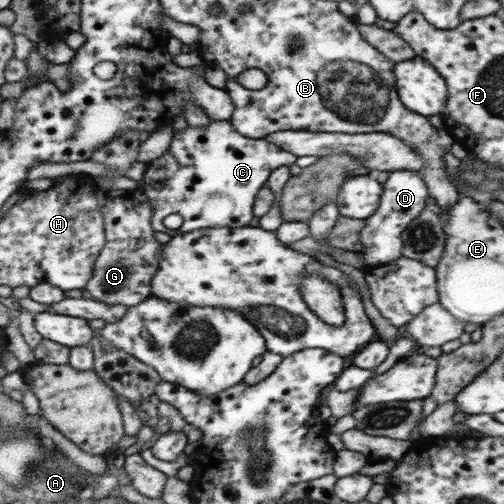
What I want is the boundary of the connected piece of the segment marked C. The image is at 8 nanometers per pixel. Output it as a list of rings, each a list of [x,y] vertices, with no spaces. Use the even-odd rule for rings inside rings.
[[[210,120],[202,127],[188,125],[180,131],[174,131],[170,147],[163,156],[146,164],[142,179],[144,194],[153,208],[151,226],[155,231],[166,232],[171,237],[189,233],[198,229],[228,227],[234,229],[249,226],[254,220],[253,207],[258,192],[267,185],[267,180],[280,166],[294,164],[297,157],[281,150],[274,143],[262,139],[245,138],[234,130],[229,121]],[[170,214],[179,214],[184,219],[182,226],[176,230],[168,229],[163,220]]]

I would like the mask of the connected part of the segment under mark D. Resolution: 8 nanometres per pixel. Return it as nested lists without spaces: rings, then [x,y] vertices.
[[[398,170],[390,173],[387,182],[383,185],[378,209],[372,216],[365,219],[365,224],[360,231],[360,242],[364,248],[360,252],[364,256],[361,270],[368,272],[368,269],[392,264],[403,257],[404,241],[401,234],[427,209],[428,197],[429,191],[420,173],[412,170]]]

